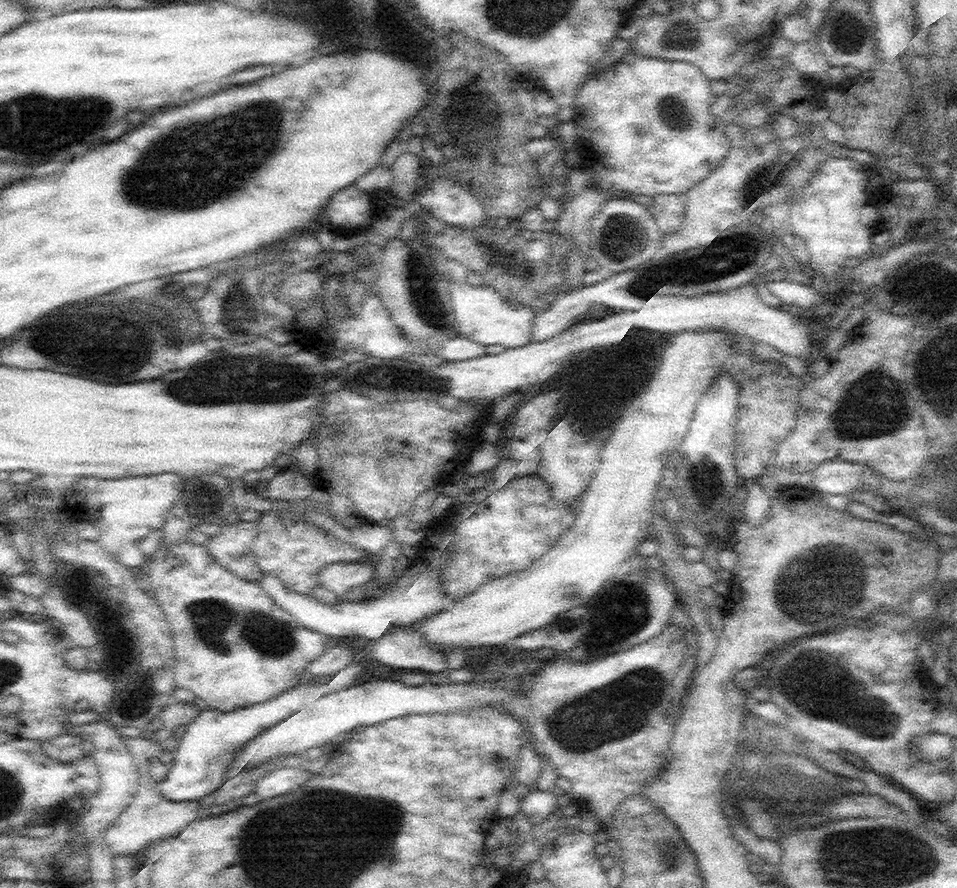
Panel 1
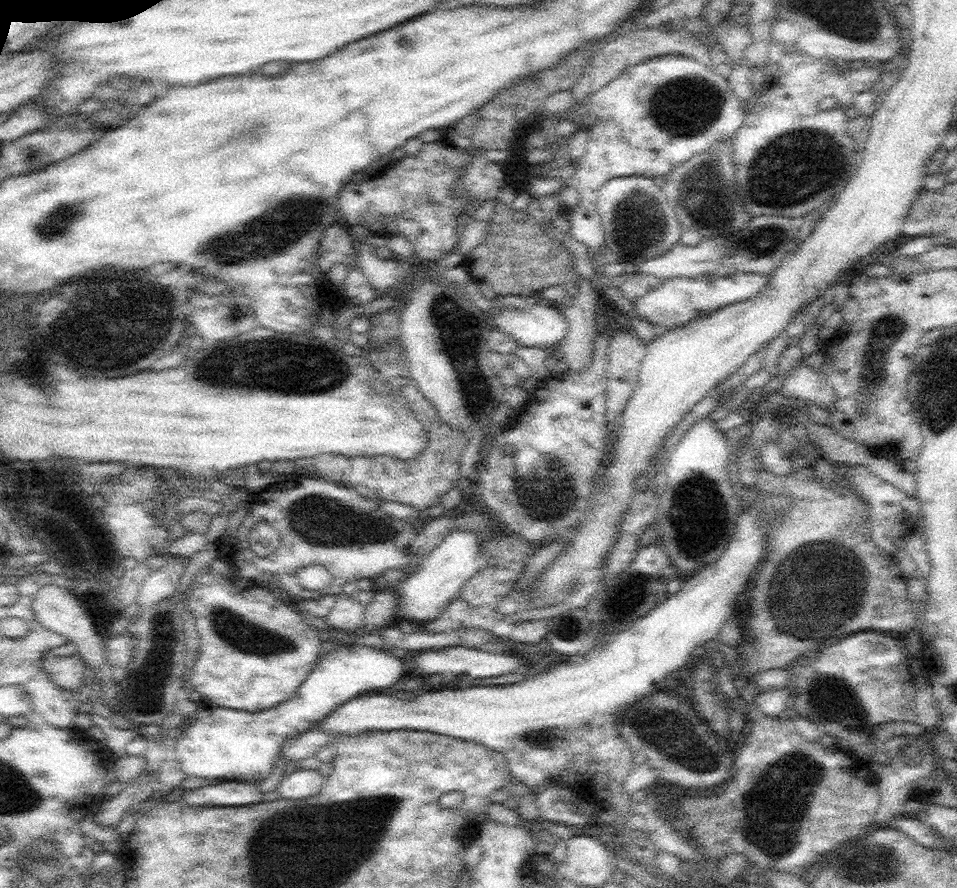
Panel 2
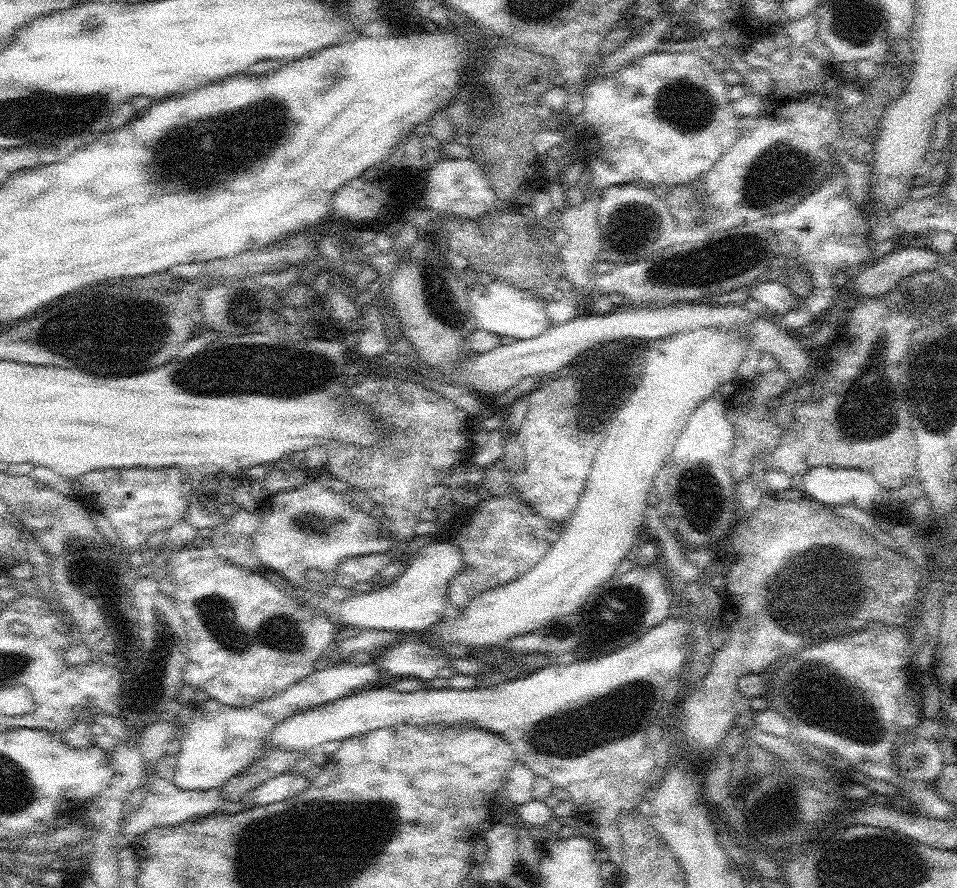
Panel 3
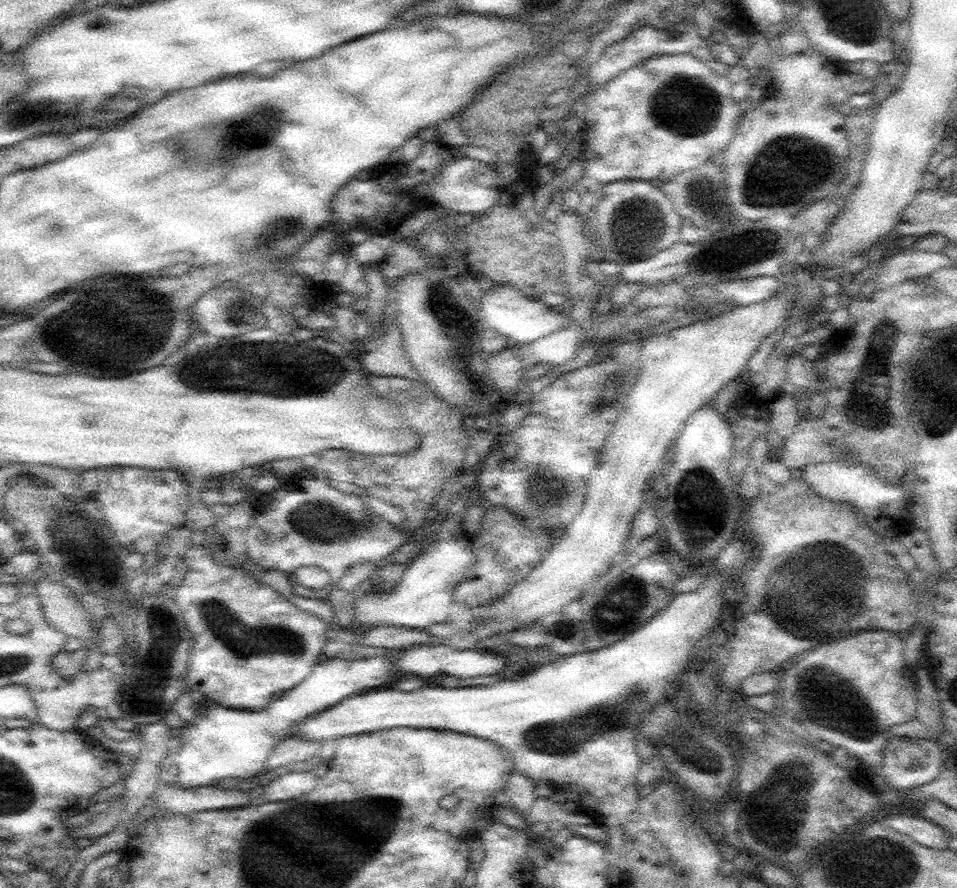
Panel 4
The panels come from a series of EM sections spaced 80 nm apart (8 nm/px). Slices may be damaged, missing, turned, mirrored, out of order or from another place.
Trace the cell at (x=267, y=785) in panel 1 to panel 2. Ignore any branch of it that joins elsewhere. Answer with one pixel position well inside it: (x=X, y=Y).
(x=304, y=784)

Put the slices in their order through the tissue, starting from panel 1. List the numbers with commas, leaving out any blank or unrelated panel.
1, 3, 4, 2

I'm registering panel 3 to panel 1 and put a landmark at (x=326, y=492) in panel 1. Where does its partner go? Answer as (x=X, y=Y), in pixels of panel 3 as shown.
(x=334, y=484)

